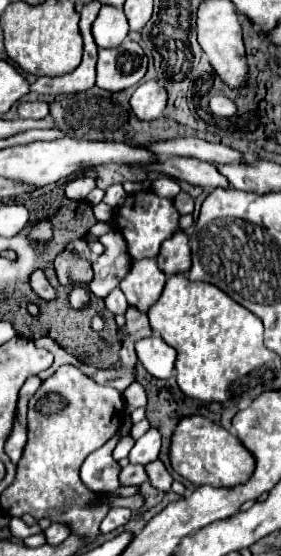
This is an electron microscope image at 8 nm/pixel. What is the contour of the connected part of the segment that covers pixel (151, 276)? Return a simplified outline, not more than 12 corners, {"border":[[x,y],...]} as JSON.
{"border":[[155,260],[133,262],[119,284],[139,312],[157,302],[167,276]]}

